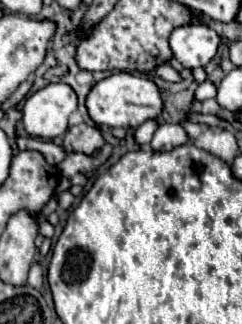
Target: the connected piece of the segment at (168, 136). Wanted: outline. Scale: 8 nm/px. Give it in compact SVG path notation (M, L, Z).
M160 124L158 130L154 132L154 138L150 142L152 150L172 150L176 146L182 146L188 142L188 134L180 124Z

